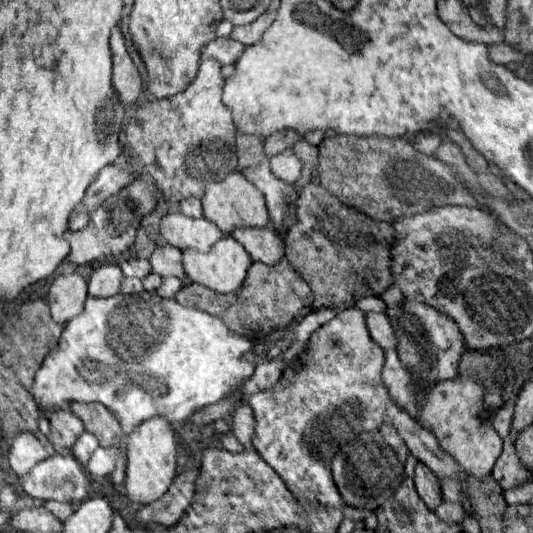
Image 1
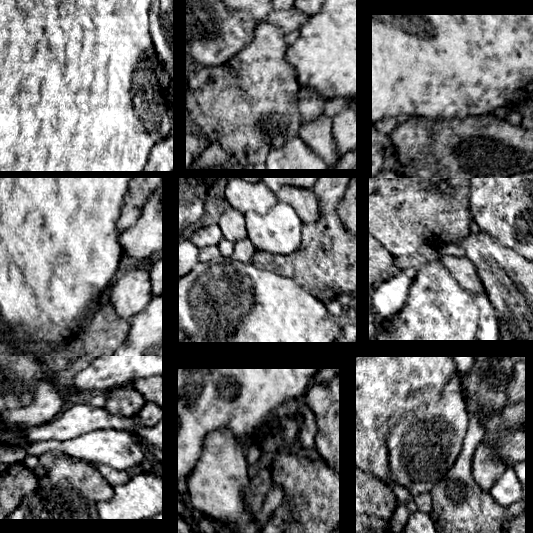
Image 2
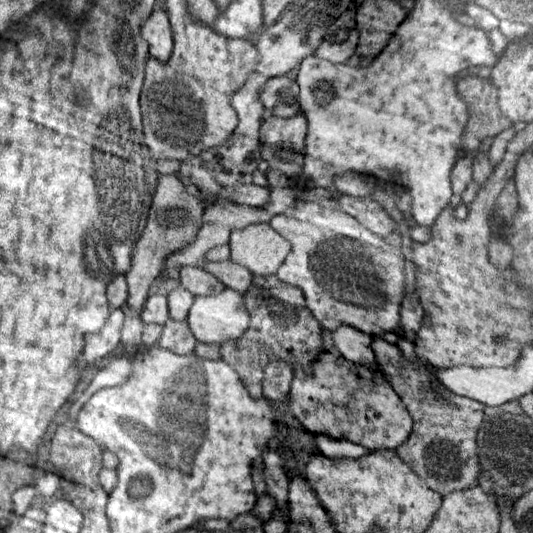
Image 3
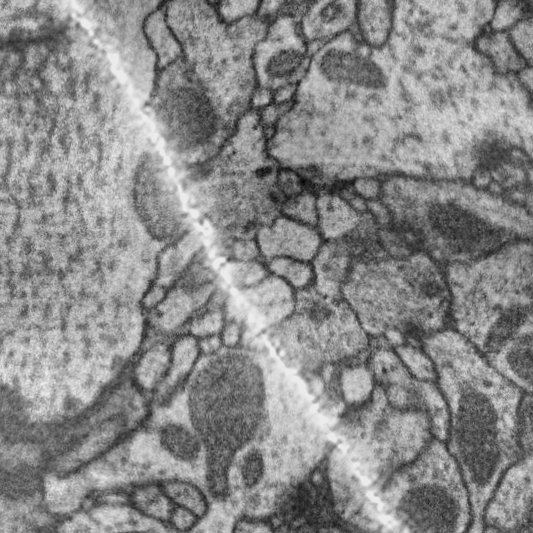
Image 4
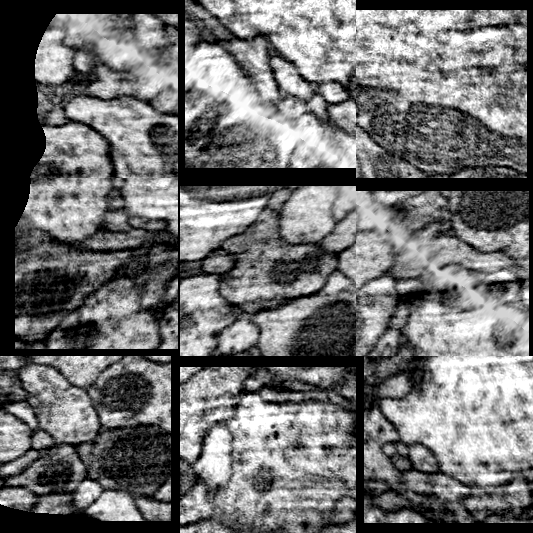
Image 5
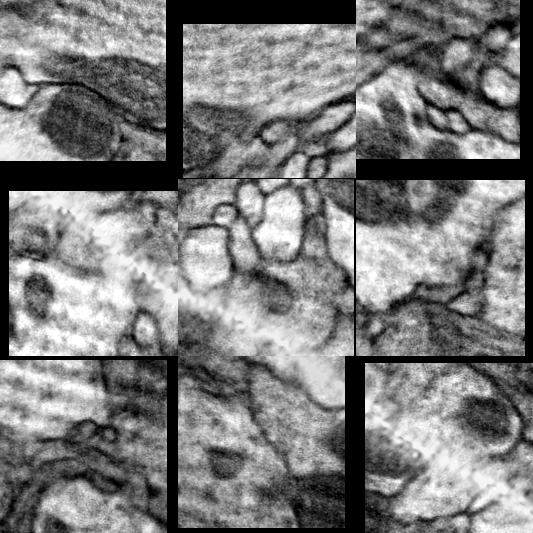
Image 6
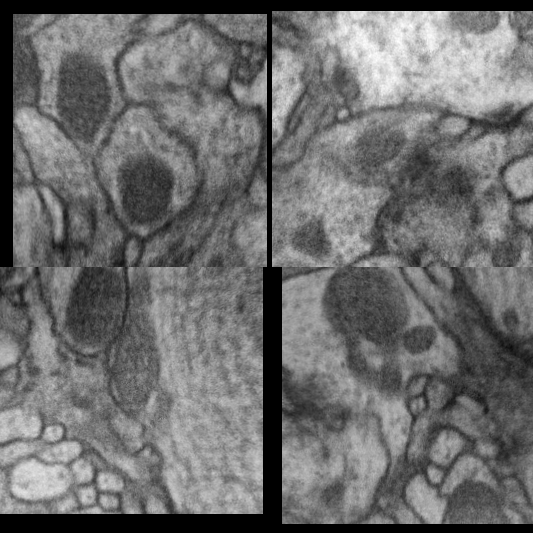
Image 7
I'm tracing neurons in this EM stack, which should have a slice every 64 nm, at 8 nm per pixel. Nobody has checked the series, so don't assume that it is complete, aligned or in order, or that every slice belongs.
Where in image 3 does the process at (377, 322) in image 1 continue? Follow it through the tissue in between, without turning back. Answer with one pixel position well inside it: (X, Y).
(354, 345)

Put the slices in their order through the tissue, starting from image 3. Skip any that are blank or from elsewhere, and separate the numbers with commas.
3, 5, 6, 7, 4, 2, 1

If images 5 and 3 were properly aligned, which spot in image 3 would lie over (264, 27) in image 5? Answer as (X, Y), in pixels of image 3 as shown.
(55, 369)

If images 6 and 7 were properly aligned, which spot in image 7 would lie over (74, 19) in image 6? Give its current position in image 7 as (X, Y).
(182, 284)

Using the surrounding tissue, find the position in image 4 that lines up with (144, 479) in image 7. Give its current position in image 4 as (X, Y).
(168, 323)

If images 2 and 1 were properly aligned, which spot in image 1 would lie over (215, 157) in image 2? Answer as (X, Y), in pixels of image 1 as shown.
(150, 187)

